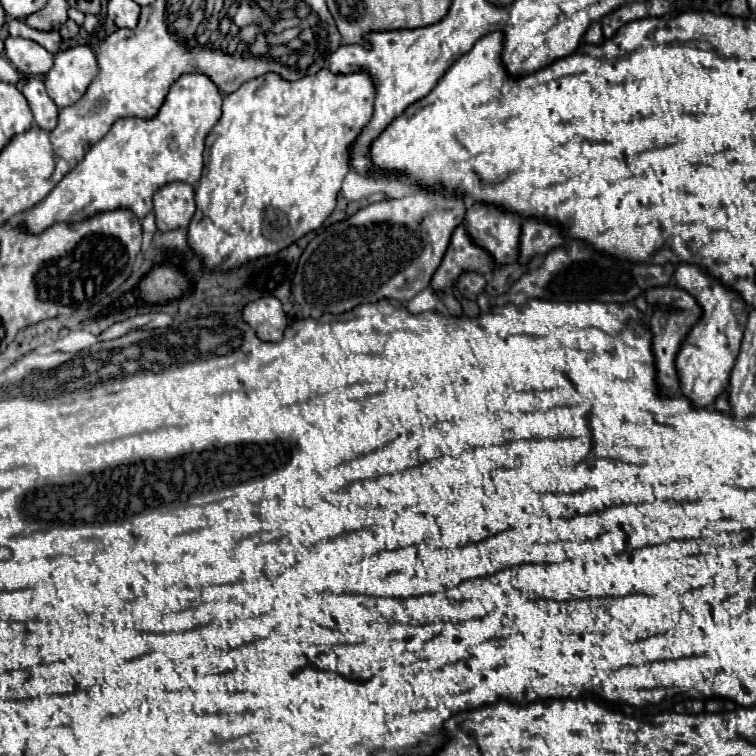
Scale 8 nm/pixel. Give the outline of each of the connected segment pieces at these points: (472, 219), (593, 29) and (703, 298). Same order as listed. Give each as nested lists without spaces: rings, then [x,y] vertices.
[[[471,202],[467,206],[463,226],[467,228],[473,244],[493,258],[495,266],[505,266],[517,260],[521,232],[519,216],[503,212],[495,206]]]
[[[593,22],[593,24],[589,26],[589,30],[585,32],[585,40],[587,40],[589,44],[599,44],[599,42],[603,40],[603,32],[601,32],[601,24],[599,24],[599,22]]]
[[[679,264],[673,280],[677,288],[683,288],[685,292],[689,292],[697,300],[697,304],[703,308],[699,322],[687,332],[685,342],[681,344],[675,358],[681,392],[691,400],[693,406],[709,406],[727,388],[727,380],[735,364],[743,330],[749,318],[749,308],[737,292],[723,288],[715,278],[711,278],[699,266]]]

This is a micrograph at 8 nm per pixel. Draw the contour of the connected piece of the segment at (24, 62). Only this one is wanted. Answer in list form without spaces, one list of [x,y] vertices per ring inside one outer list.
[[[9,36],[5,40],[5,54],[15,64],[17,70],[27,72],[31,76],[43,76],[51,70],[53,54],[47,52],[35,40],[27,40],[21,36]]]

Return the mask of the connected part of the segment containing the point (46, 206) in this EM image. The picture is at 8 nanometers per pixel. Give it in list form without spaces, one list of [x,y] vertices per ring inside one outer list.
[[[199,72],[183,74],[169,88],[169,94],[163,106],[153,118],[147,118],[147,120],[133,118],[133,116],[119,118],[111,126],[111,130],[85,154],[85,158],[47,194],[47,198],[21,218],[21,224],[29,232],[39,234],[55,222],[79,222],[97,212],[115,210],[115,208],[129,208],[135,212],[139,220],[145,218],[153,208],[153,194],[161,186],[169,182],[177,182],[177,180],[187,182],[191,186],[199,182],[201,172],[203,172],[205,138],[221,118],[221,104],[223,104],[223,94],[209,76],[199,74]]]

